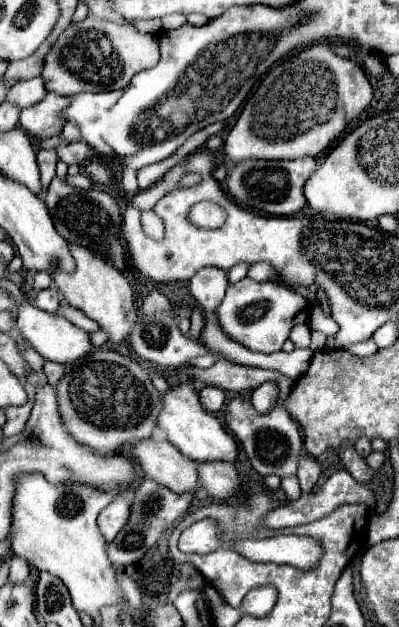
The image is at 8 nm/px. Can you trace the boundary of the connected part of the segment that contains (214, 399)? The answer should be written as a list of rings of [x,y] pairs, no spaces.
[[[207,385],[205,389],[201,389],[199,399],[201,399],[201,405],[203,405],[207,411],[217,413],[217,411],[221,411],[221,407],[223,407],[223,403],[225,403],[225,391],[219,389],[219,387]]]

